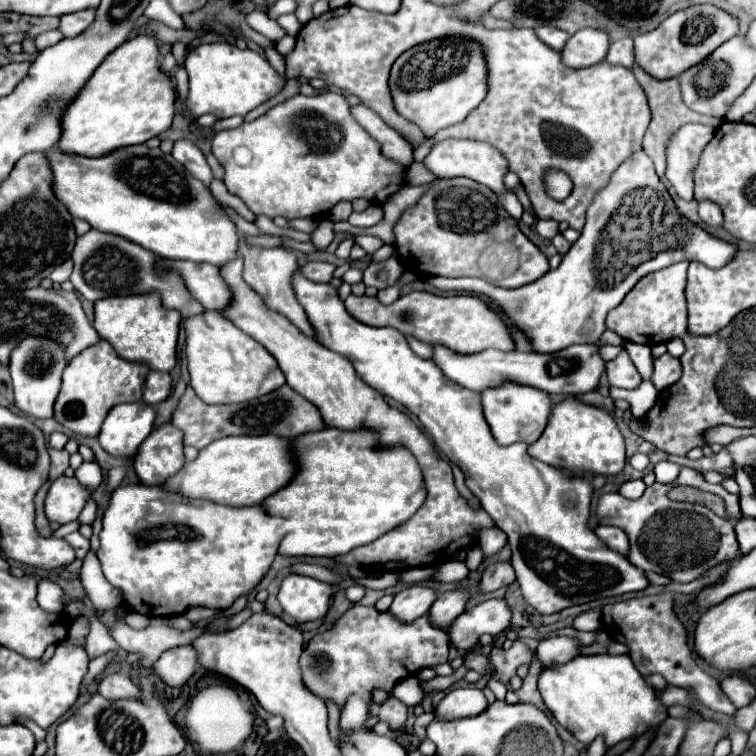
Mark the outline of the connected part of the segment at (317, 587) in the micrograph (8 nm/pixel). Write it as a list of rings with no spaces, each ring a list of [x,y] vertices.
[[[288,575],[282,581],[278,601],[296,621],[316,621],[326,615],[332,597],[332,585],[304,575]]]

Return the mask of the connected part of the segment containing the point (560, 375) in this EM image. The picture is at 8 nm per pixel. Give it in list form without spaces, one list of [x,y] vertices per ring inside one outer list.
[[[435,345],[433,348],[432,361],[442,369],[442,373],[450,381],[478,393],[482,393],[488,387],[496,387],[496,383],[504,383],[504,381],[532,385],[546,393],[562,393],[562,395],[588,393],[598,385],[606,365],[598,355],[596,345],[570,345],[556,353],[522,353],[522,351],[504,353],[498,349],[486,349],[470,355],[456,353],[444,345]]]

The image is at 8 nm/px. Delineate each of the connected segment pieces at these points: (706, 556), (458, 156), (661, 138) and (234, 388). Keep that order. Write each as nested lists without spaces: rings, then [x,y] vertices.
[[[654,483],[636,501],[626,499],[620,493],[606,493],[598,501],[598,509],[596,509],[598,521],[600,521],[600,525],[616,525],[616,527],[620,527],[620,529],[626,531],[626,535],[630,539],[628,559],[636,567],[640,567],[646,573],[654,571],[654,573],[666,575],[666,577],[670,577],[674,581],[680,581],[680,583],[690,583],[690,581],[702,577],[708,569],[712,569],[712,567],[716,567],[720,563],[732,563],[732,561],[736,561],[736,557],[738,557],[738,541],[736,541],[734,525],[730,521],[718,517],[716,513],[712,513],[704,505],[670,501],[668,499],[668,491],[670,491],[670,485]]]
[[[444,139],[436,143],[430,151],[430,155],[424,159],[424,165],[438,177],[438,179],[448,179],[448,177],[468,177],[476,183],[482,183],[490,187],[494,193],[504,193],[506,187],[502,183],[506,175],[506,163],[504,155],[494,149],[490,143],[482,141],[470,141],[470,139]]]
[[[634,65],[632,67],[638,83],[644,87],[646,95],[648,95],[648,103],[652,107],[652,123],[644,135],[644,151],[652,157],[654,165],[656,165],[656,173],[658,177],[664,177],[664,171],[666,171],[666,145],[670,141],[670,137],[686,123],[704,123],[704,125],[712,125],[712,127],[720,127],[724,123],[722,117],[706,117],[706,115],[696,115],[692,109],[688,109],[682,101],[682,95],[680,95],[680,83],[678,79],[654,79],[652,75],[648,75],[642,67]]]
[[[206,311],[184,321],[186,325],[186,355],[190,385],[204,403],[240,403],[260,395],[268,395],[286,383],[278,363],[272,355],[248,337],[242,329],[232,325],[220,311]]]

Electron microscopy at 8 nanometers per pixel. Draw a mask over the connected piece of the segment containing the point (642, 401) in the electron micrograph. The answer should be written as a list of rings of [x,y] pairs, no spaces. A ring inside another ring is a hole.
[[[642,381],[636,389],[610,387],[610,397],[628,401],[632,415],[644,415],[644,411],[650,409],[650,387],[652,387],[650,381]]]

